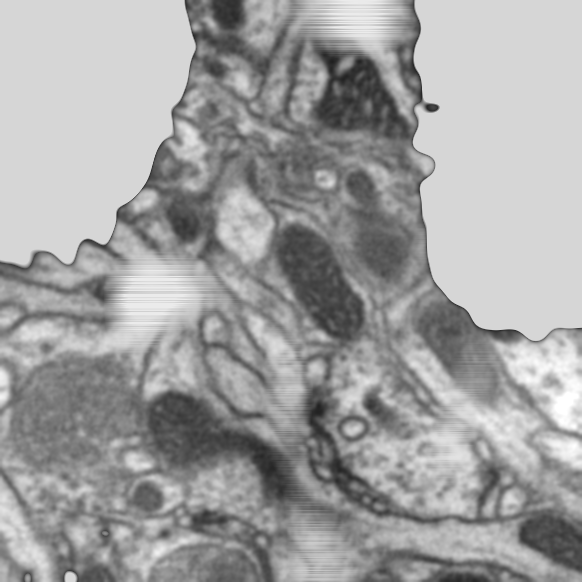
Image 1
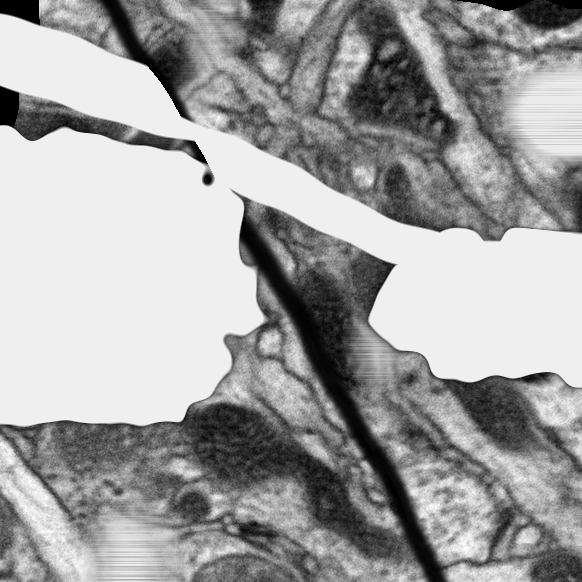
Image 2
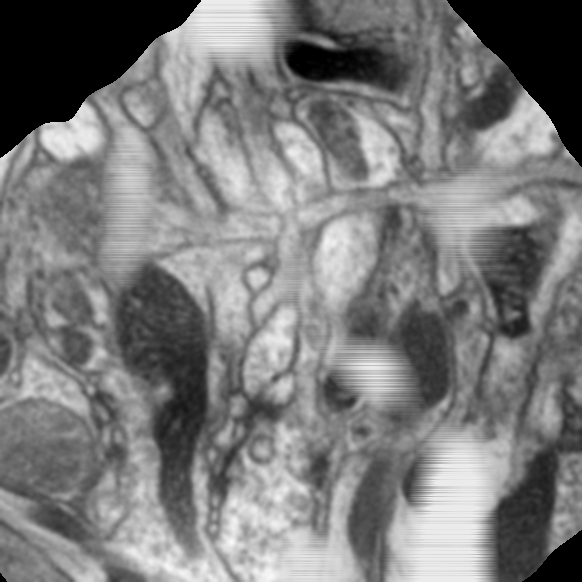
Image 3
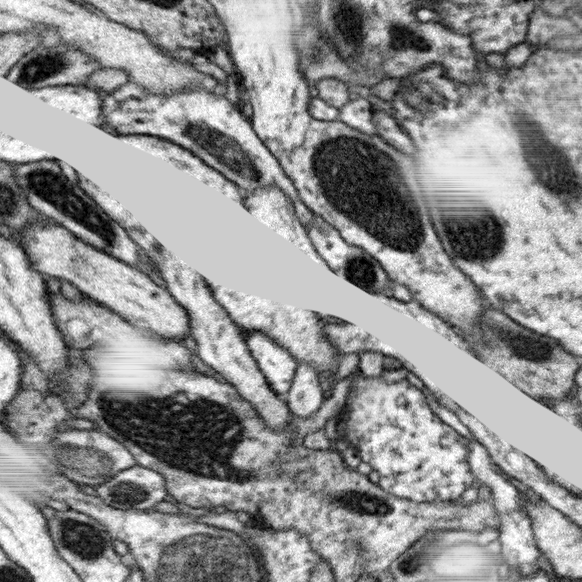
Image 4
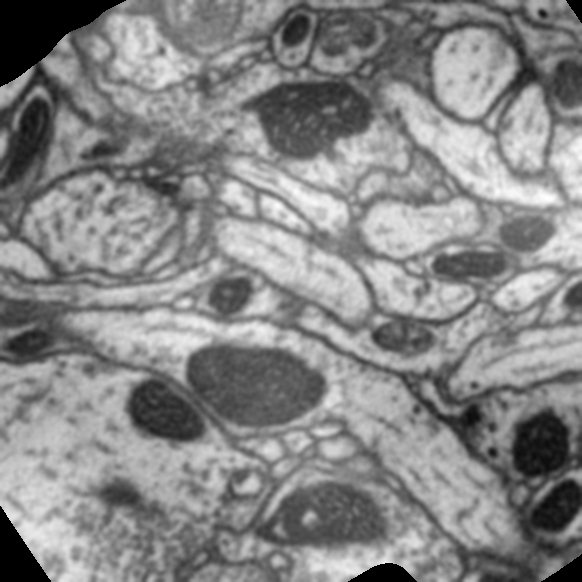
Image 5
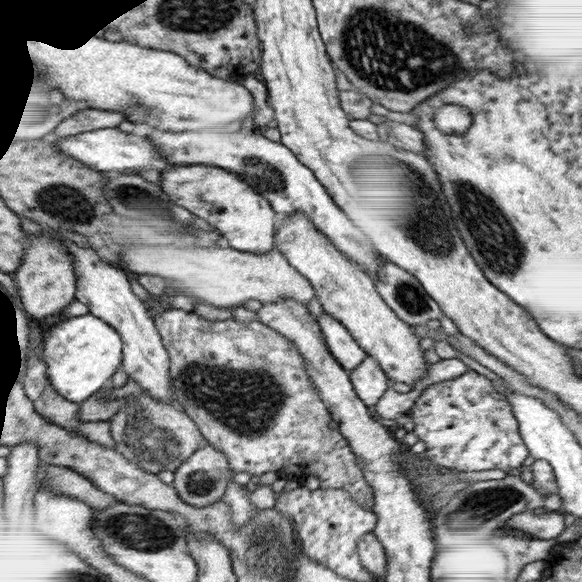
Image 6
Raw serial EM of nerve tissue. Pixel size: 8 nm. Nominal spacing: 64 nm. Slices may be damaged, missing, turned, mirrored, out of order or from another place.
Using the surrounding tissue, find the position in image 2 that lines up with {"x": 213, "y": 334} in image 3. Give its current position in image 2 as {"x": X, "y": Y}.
{"x": 284, "y": 419}

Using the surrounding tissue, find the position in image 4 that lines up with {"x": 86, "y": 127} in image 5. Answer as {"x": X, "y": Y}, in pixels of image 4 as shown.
{"x": 374, "y": 530}

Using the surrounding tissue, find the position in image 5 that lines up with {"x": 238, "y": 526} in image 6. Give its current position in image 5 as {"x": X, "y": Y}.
{"x": 249, "y": 13}

